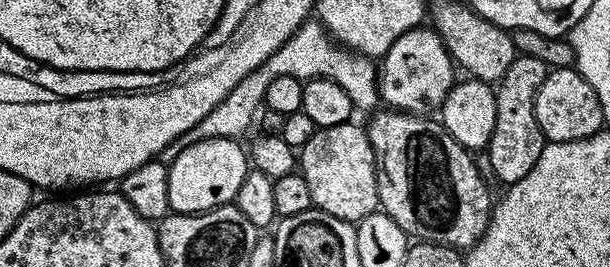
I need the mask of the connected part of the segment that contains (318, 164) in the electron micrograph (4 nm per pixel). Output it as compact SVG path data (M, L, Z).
M355 122L316 130L298 153L297 168L308 183L312 205L333 218L358 222L379 208L373 146Z

